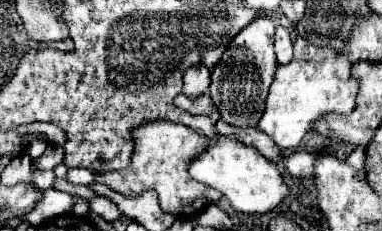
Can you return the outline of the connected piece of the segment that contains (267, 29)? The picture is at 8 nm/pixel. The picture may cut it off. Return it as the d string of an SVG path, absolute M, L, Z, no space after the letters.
M261 16L251 26L243 28L239 36L235 36L221 62L211 72L211 100L217 106L223 122L237 128L249 128L257 126L261 114L265 112L265 98L277 68L275 52L271 48L273 34L273 20L269 16Z

